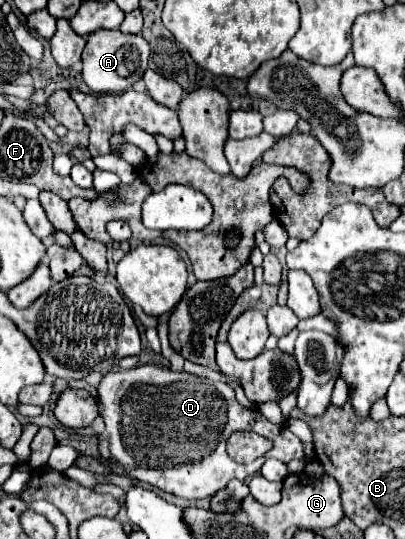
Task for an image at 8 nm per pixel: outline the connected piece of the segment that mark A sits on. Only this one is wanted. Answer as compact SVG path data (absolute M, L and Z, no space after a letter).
M119 29L93 31L83 49L83 81L93 93L121 93L143 77L149 61L149 43L141 35L123 35Z

